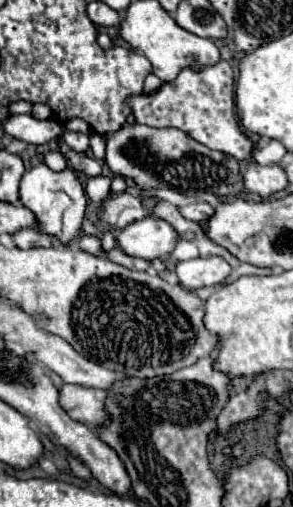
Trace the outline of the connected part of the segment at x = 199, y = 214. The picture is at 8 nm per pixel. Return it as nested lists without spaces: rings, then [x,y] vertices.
[[[193,203],[193,205],[187,205],[187,207],[181,207],[179,209],[181,215],[193,223],[207,223],[209,217],[215,213],[215,209],[207,203]]]

